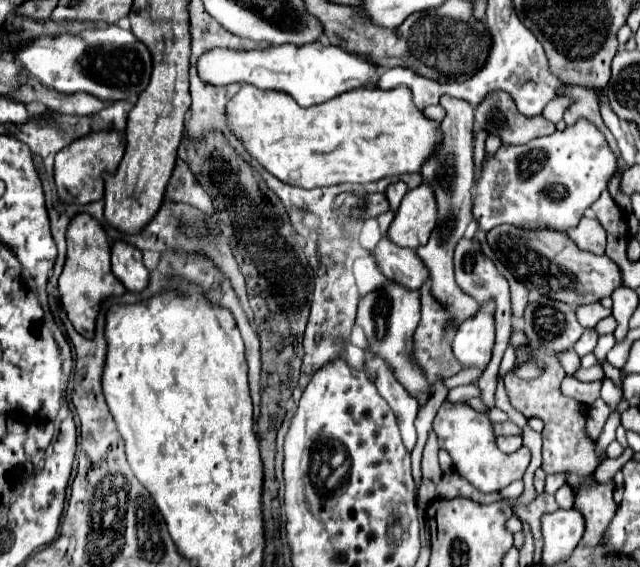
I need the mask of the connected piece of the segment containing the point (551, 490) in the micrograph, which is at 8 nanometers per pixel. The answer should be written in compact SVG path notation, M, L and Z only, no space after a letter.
M551 474L545 480L545 492L547 494L555 494L563 484L565 484L565 476L563 474Z

